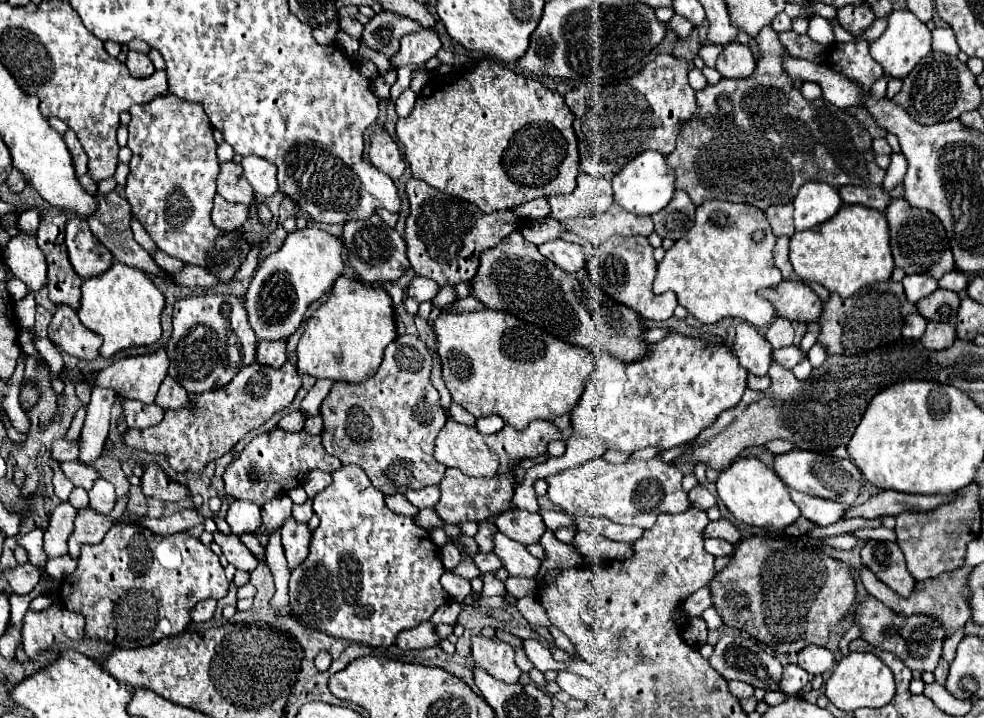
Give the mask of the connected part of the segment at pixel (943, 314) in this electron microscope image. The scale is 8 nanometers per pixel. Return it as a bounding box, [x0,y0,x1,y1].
[916,289,960,323]

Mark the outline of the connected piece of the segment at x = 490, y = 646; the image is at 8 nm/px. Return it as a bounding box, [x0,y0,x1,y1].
[472,637,522,683]

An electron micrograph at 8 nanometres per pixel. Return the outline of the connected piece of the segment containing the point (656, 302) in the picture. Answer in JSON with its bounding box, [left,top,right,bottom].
[586,237,678,321]

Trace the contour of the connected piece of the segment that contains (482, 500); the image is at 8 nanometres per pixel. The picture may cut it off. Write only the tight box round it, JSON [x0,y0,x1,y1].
[434,459,522,525]

